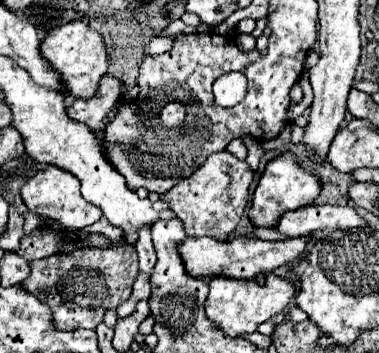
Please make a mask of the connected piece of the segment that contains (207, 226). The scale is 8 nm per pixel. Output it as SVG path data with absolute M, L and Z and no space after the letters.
M222 150L212 154L190 178L180 180L180 184L162 194L162 200L170 202L174 214L182 218L184 230L190 238L210 236L216 240L226 240L226 236L238 226L244 206L248 204L248 188L252 180L254 170L248 162L236 158L228 150Z

